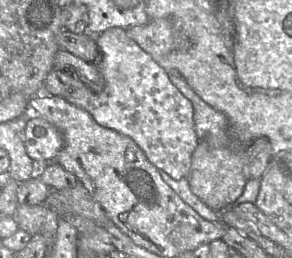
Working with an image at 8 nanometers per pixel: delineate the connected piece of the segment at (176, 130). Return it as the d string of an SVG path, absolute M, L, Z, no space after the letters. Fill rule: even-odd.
M113 27L94 36L100 52L96 66L104 79L104 88L100 92L88 88L92 93L88 97L64 98L87 111L99 125L130 137L158 170L167 173L175 180L188 177L192 154L198 145L192 103L174 86L168 72L132 40L125 29Z

